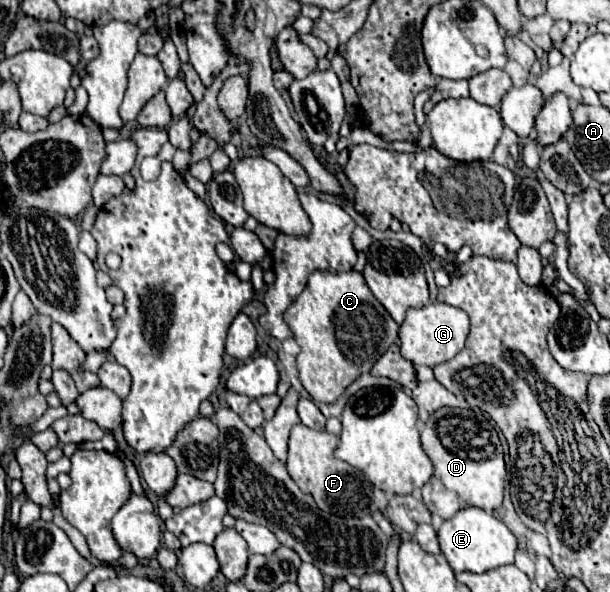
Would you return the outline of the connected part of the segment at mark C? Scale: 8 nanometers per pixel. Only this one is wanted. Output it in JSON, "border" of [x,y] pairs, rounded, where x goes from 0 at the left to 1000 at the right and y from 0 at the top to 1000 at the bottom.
{"border":[[[582,456],[510,459],[500,490],[470,520],[467,544],[493,584],[487,598],[493,649],[516,679],[549,679],[582,639],[602,628],[651,578],[654,557],[628,514],[608,500],[595,463]]]}

